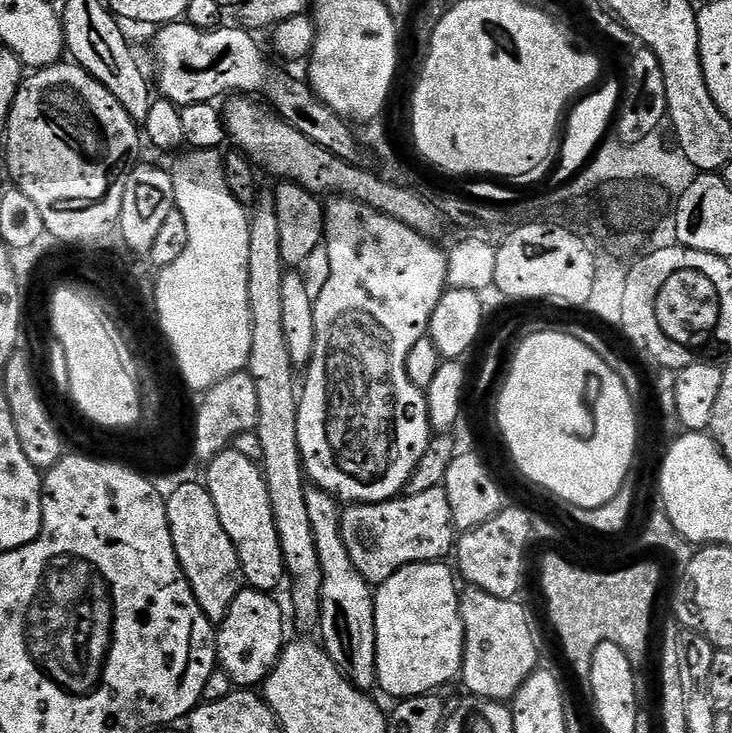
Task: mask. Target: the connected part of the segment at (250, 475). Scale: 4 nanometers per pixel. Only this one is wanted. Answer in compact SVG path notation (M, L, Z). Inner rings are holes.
M234 450L219 452L214 459L207 461L208 480L206 487L210 498L214 498L214 510L218 510L218 518L222 522L222 530L230 534L230 542L234 542L234 550L238 550L238 562L242 566L244 584L256 588L260 592L275 593L276 587L286 580L284 559L278 542L278 534L274 526L274 514L270 510L270 494L266 490L266 482L261 465L255 460L246 458L246 454L238 454Z

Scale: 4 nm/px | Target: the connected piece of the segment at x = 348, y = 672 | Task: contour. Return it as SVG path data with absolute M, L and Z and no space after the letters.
M315 486L306 487L306 511L310 514L310 526L314 526L314 542L318 550L318 558L322 562L322 598L320 599L320 622L318 625L319 639L328 657L340 668L340 673L351 682L355 688L372 690L376 683L376 602L373 589L368 581L362 578L362 574L350 562L350 554L342 542L340 533L341 505L336 497L329 492L323 492Z

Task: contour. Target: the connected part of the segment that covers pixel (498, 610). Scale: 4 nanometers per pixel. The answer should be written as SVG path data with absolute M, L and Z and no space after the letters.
M465 587L460 592L460 617L464 627L464 666L462 681L473 696L481 696L487 700L511 701L518 690L537 671L536 664L536 632L532 629L532 620L528 612L519 603L519 599L498 598L494 594L486 594L481 588Z

